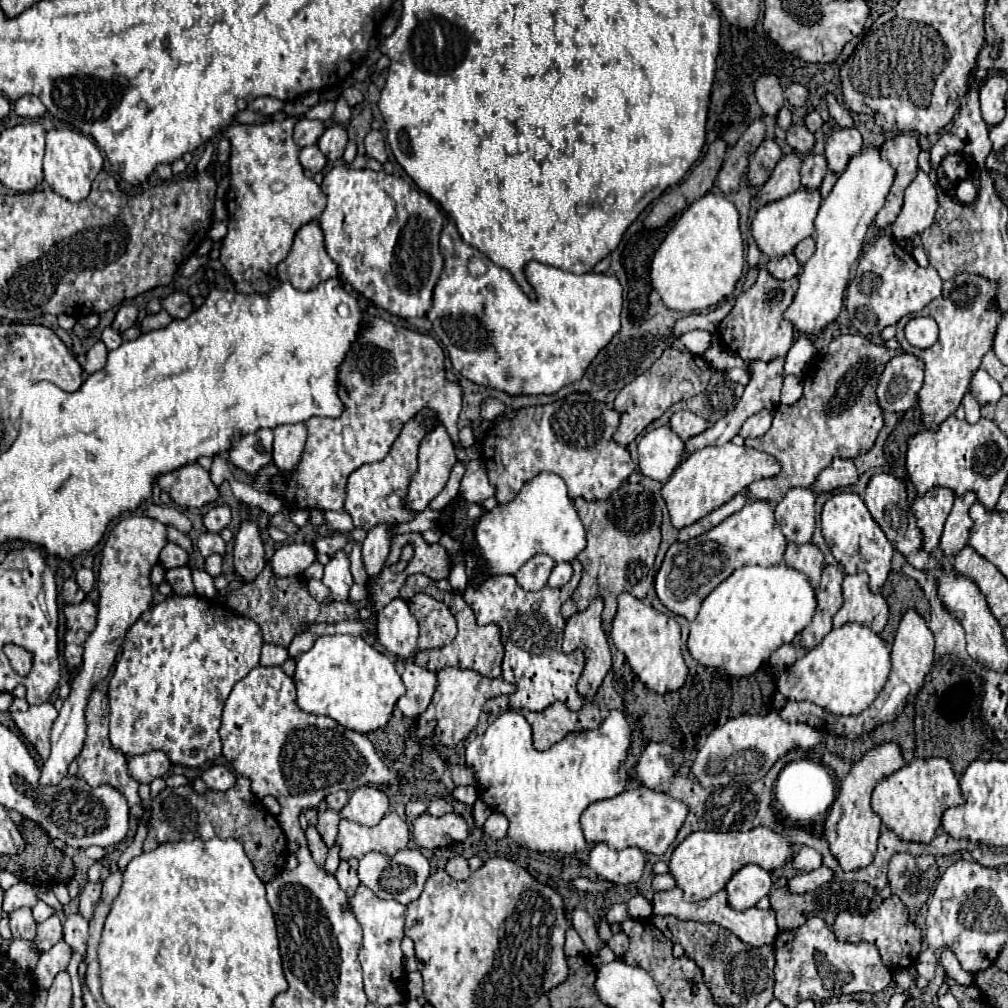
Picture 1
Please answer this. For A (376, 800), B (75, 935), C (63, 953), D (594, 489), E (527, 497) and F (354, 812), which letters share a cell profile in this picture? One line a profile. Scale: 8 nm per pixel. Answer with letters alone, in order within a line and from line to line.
A F
B
C
D
E

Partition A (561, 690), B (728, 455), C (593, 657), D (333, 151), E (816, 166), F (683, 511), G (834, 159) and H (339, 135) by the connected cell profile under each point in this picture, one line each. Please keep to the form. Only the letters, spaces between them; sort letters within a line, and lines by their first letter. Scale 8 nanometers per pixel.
A
B F
C
D H
E
G

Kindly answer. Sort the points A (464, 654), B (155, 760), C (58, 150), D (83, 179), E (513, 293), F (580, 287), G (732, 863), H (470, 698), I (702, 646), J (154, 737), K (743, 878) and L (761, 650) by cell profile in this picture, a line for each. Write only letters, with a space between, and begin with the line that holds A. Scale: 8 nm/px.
A
B
C D
E F
G
H
I L
J
K

